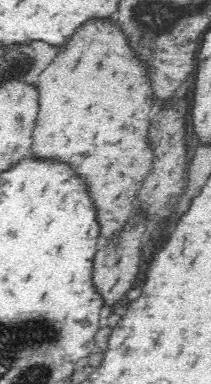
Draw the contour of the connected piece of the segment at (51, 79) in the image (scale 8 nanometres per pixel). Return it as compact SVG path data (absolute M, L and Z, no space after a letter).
M94 21L92 25L86 25L84 29L80 29L80 33L76 33L76 37L72 39L72 45L66 45L60 53L60 57L40 73L38 81L34 84L38 100L38 113L36 123L33 129L31 157L38 161L56 161L56 163L66 163L86 185L88 197L92 199L94 207L96 207L96 219L100 223L100 239L112 239L124 225L126 221L130 221L133 215L133 202L136 193L141 188L145 177L148 175L152 165L152 151L148 147L148 123L150 123L150 107L152 107L152 89L148 89L148 79L144 77L144 69L140 67L138 61L132 61L132 51L128 49L128 41L124 41L124 35L120 33L120 29L116 29L116 25L112 23L104 23L104 21Z

